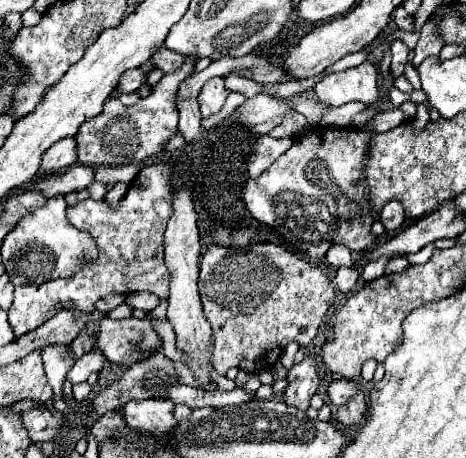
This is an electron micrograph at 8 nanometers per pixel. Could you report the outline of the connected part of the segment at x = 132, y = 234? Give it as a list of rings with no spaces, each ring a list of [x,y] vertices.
[[[155,163],[143,167],[135,177],[135,183],[121,199],[117,207],[111,207],[105,199],[85,199],[73,207],[67,207],[69,221],[91,235],[99,255],[97,261],[85,263],[79,273],[65,279],[53,279],[43,285],[19,285],[15,287],[15,299],[7,311],[9,323],[17,337],[41,327],[51,319],[59,305],[71,301],[71,309],[79,315],[93,313],[95,303],[111,293],[153,293],[159,297],[159,305],[153,309],[157,319],[165,319],[165,303],[169,299],[169,271],[163,261],[163,233],[171,217],[171,171],[169,163]]]

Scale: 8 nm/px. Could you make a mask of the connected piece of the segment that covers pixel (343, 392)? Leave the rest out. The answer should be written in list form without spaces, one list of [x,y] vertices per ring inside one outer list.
[[[347,379],[333,381],[327,389],[327,395],[329,395],[331,403],[337,405],[337,407],[345,405],[355,393],[357,393],[357,381],[347,381]]]

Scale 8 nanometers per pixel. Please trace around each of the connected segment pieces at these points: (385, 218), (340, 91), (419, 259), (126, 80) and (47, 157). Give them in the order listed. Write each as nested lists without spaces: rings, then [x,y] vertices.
[[[391,201],[389,205],[385,205],[383,211],[381,211],[381,215],[379,215],[379,221],[383,223],[383,227],[385,227],[387,233],[397,231],[403,225],[403,221],[405,221],[405,213],[403,213],[401,203]]]
[[[363,61],[351,69],[327,73],[315,85],[315,93],[319,101],[329,107],[339,107],[351,101],[363,101],[371,105],[379,95],[377,77],[377,69],[369,61]]]
[[[431,243],[429,247],[425,247],[425,251],[419,251],[419,253],[413,253],[413,255],[407,255],[407,259],[409,259],[409,263],[411,265],[423,265],[423,263],[427,263],[429,261],[429,257],[431,257],[431,251],[435,249],[435,245]]]
[[[129,69],[119,81],[119,91],[121,93],[133,93],[137,91],[143,83],[147,83],[147,71],[145,69]]]
[[[65,137],[59,143],[55,143],[51,149],[45,151],[43,163],[39,169],[39,175],[45,173],[59,173],[69,169],[73,163],[77,163],[77,149],[75,149],[75,137]]]

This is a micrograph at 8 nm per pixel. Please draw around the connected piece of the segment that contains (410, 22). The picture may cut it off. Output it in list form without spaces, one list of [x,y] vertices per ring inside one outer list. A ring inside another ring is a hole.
[[[397,7],[393,15],[395,15],[395,23],[401,31],[409,31],[409,33],[415,31],[415,17],[411,17],[403,7]]]

